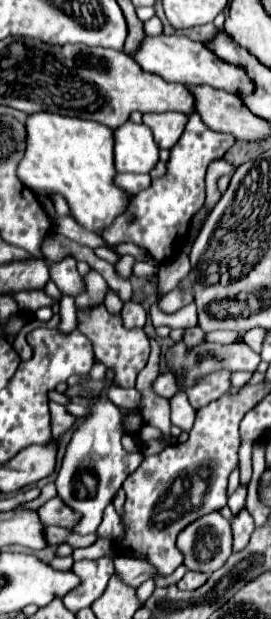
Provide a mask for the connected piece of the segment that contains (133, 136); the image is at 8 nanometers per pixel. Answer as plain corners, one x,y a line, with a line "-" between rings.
125,122
115,134
115,168
117,172
149,174
159,162
159,148
145,124

